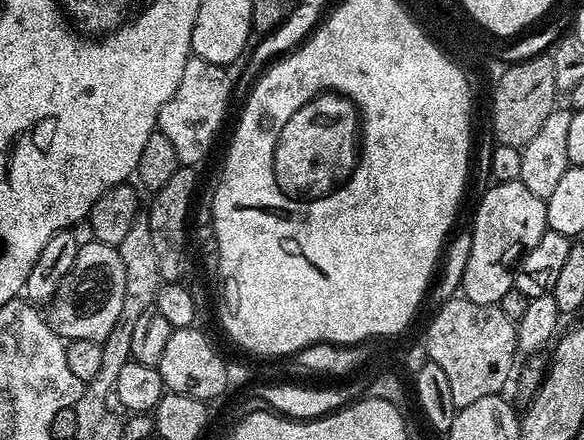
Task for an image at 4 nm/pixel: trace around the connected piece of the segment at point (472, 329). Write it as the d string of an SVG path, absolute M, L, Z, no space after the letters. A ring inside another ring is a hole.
M453 297L437 306L436 316L428 323L428 339L426 346L431 363L438 365L442 373L446 373L446 381L450 381L450 393L454 397L454 405L459 409L466 405L474 405L474 401L482 401L482 397L501 394L504 386L514 375L512 362L518 359L516 350L516 323L498 305L478 305L463 297Z

